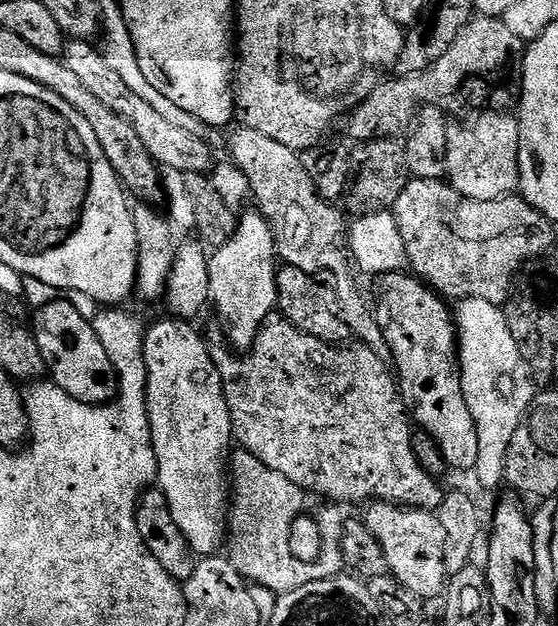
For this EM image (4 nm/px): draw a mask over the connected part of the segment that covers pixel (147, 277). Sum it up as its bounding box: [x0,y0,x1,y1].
[132,167,195,300]

